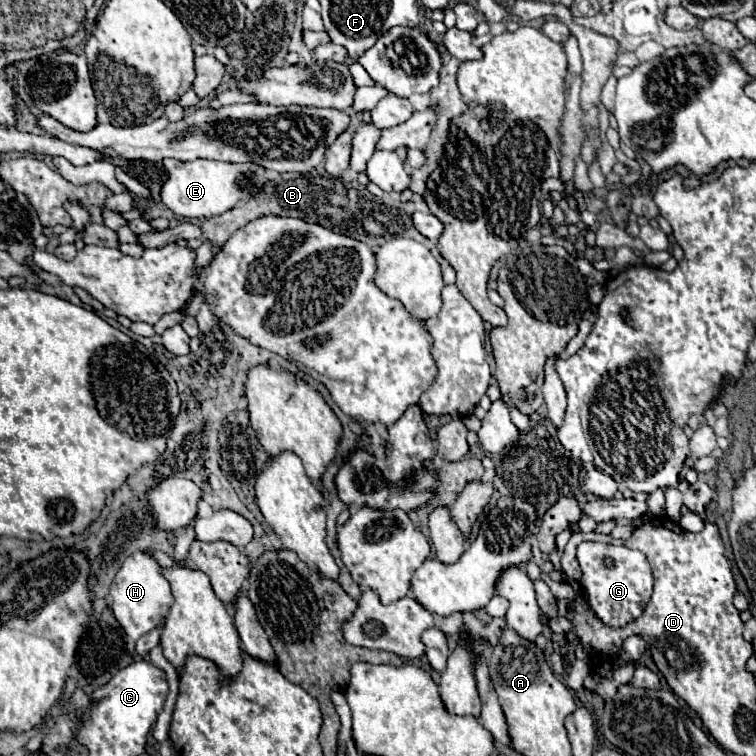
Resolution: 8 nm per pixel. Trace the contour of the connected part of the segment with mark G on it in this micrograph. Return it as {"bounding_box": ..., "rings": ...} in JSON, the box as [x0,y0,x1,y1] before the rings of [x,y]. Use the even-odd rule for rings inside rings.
{"bounding_box":[576,542,652,628],"rings":[[[580,542],[576,552],[580,570],[582,570],[582,586],[588,596],[588,604],[594,614],[602,620],[602,624],[612,628],[622,628],[634,622],[648,604],[652,596],[652,570],[646,556],[640,550],[632,550],[626,546],[612,546],[602,542]],[[612,556],[616,566],[606,568],[604,558]]]}

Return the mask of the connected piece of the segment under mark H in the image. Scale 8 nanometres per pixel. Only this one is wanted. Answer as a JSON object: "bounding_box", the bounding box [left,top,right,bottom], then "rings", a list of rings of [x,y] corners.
{"bounding_box":[110,552,174,654],"rings":[[[134,552],[132,556],[128,556],[110,586],[110,606],[116,620],[126,632],[126,648],[130,654],[134,654],[136,640],[142,634],[166,622],[172,604],[174,604],[174,596],[170,592],[170,584],[162,576],[162,566],[154,560],[152,552]]]}

